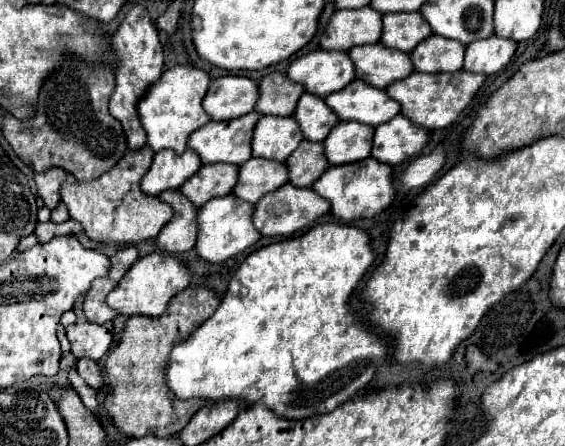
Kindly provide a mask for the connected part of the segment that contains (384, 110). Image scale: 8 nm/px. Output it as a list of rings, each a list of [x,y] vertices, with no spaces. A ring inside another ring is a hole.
[[[357,79],[341,91],[327,95],[325,103],[341,121],[357,121],[371,127],[387,123],[401,111],[401,107],[397,107],[397,103],[389,99],[385,91],[363,85]]]

